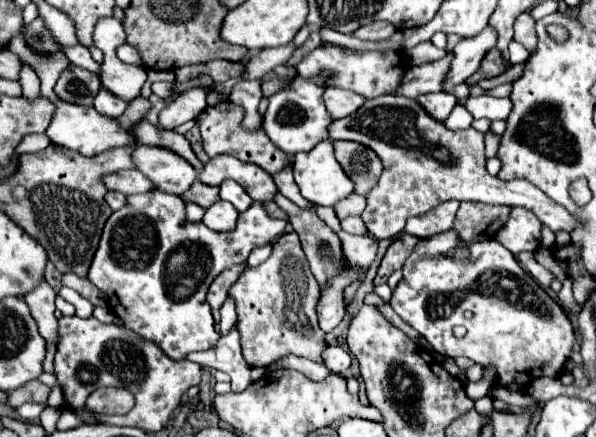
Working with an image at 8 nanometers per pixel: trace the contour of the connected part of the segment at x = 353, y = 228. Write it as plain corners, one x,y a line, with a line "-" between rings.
348,216
348,218
340,220
340,226
342,226
342,230
346,230
350,234
366,234
368,232
360,216

